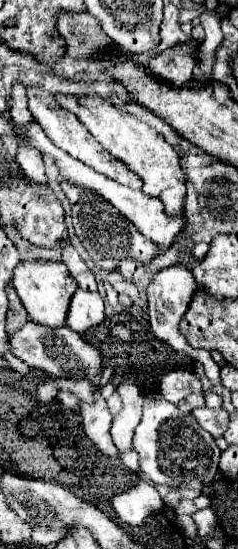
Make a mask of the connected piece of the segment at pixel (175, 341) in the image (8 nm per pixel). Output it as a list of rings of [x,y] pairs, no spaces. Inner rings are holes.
[[[178,262],[178,264],[166,266],[164,270],[160,270],[160,272],[152,278],[152,282],[150,282],[150,286],[148,286],[150,326],[152,326],[152,332],[156,334],[156,338],[168,342],[168,344],[170,344],[174,350],[178,350],[178,352],[182,352],[182,354],[186,354],[186,356],[190,356],[190,358],[200,360],[202,366],[204,366],[204,370],[206,370],[206,376],[216,384],[216,382],[220,382],[220,368],[218,368],[218,364],[212,360],[210,352],[206,352],[206,350],[192,350],[192,348],[188,346],[186,338],[184,338],[184,336],[180,334],[180,330],[178,330],[178,324],[180,324],[182,316],[186,314],[188,304],[190,304],[190,300],[192,300],[192,296],[194,296],[196,290],[198,290],[198,284],[196,284],[196,280],[194,280],[194,276],[192,276],[192,272],[190,272],[190,268],[188,268],[186,264],[180,264],[180,262]]]

